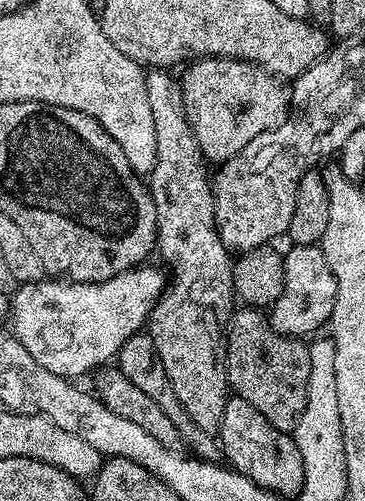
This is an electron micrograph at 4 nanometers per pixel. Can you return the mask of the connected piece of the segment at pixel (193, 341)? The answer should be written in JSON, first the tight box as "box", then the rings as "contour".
{"box":[145,68,236,436],"contour":[[[163,68],[148,69],[145,74],[149,112],[153,112],[155,125],[155,153],[153,165],[149,170],[149,186],[157,208],[157,250],[158,253],[163,253],[164,260],[171,265],[170,273],[173,275],[173,281],[151,310],[149,333],[155,339],[155,351],[161,356],[165,376],[169,376],[169,384],[177,400],[181,400],[181,408],[185,408],[185,412],[191,417],[191,422],[197,424],[197,428],[215,436],[221,428],[221,416],[225,416],[225,404],[229,397],[225,365],[225,326],[224,323],[223,326],[219,323],[219,317],[222,314],[230,315],[233,310],[231,302],[236,301],[233,258],[219,239],[215,225],[215,197],[211,195],[209,170],[207,174],[205,159],[199,153],[195,133],[191,131],[191,125],[188,124],[183,111],[180,83],[176,79],[174,82],[167,74],[170,73]]]}

